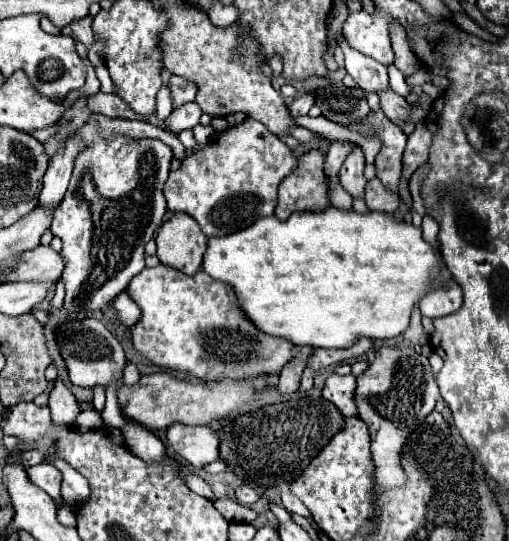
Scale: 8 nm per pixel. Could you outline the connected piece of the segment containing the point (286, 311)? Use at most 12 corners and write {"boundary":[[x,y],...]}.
{"boundary":[[298,212],[208,240],[264,334],[400,336],[450,280],[388,214]]}

